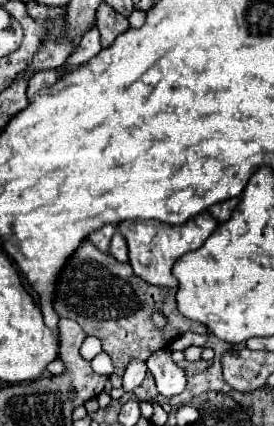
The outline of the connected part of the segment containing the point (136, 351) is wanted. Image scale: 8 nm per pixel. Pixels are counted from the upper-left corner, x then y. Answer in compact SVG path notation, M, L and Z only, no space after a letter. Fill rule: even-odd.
M83 239L79 249L67 259L63 271L59 273L51 303L59 317L77 321L87 335L97 337L117 369L125 369L131 359L137 357L147 361L151 353L167 347L185 331L199 335L205 333L205 325L189 321L179 313L175 293L175 287L155 287L141 281L135 277L129 263L115 261L111 255L99 251L89 239ZM151 309L159 309L167 315L169 323L165 329L155 329L151 325Z

